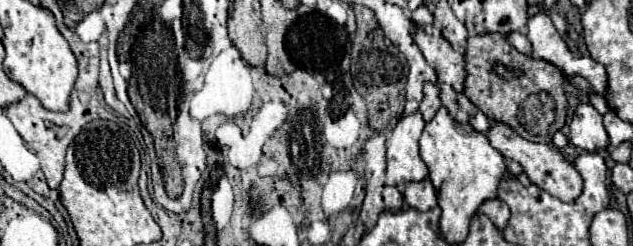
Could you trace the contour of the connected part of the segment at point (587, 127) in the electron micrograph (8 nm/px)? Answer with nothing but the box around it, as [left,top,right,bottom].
[570,103,610,153]

